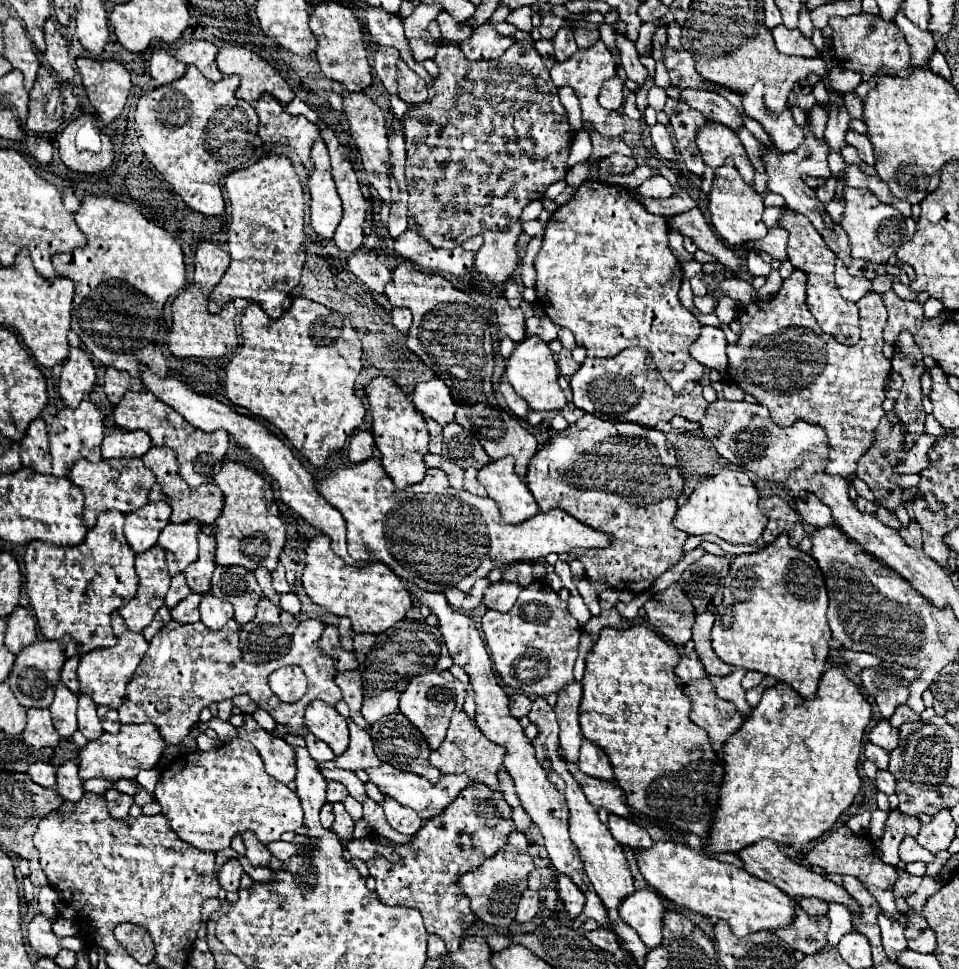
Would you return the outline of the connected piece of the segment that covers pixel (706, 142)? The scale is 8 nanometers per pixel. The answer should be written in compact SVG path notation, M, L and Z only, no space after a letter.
M715 121L705 123L697 131L697 147L703 155L703 161L713 169L721 167L725 159L733 159L743 181L753 185L755 169L749 161L749 155L745 153L745 147L741 145L739 137L729 127L723 127L721 123L715 123Z

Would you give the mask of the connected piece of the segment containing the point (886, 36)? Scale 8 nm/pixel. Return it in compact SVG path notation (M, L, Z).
M859 13L859 15L841 17L841 19L837 19L837 23L829 23L829 27L833 29L831 51L833 51L839 67L861 73L863 81L869 81L877 69L903 71L911 65L909 47L905 43L903 33L899 31L899 27L895 23L887 23L877 15Z

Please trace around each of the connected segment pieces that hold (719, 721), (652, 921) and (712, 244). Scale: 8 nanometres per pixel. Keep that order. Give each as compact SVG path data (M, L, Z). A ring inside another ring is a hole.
M707 679L685 685L685 693L693 701L691 721L709 733L711 745L715 751L721 751L731 733L739 729L743 717L733 703L723 701L715 695L715 687Z
M651 887L637 889L635 895L623 899L623 903L619 905L621 919L639 933L641 941L649 949L661 943L663 911L665 911L665 905Z
M695 207L687 213L679 213L679 215L673 215L669 217L669 223L681 233L681 235L687 235L695 241L695 245L701 249L701 251L707 251L711 253L721 265L725 265L725 269L729 269L733 275L737 275L739 279L743 281L749 281L753 279L753 275L747 271L745 265L741 265L741 257L731 251L729 247L723 245L723 241L713 233L711 225L705 221L703 213Z

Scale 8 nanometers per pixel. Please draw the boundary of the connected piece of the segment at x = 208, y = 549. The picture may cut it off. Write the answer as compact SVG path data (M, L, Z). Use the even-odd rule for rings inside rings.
M199 533L199 557L185 569L187 585L195 593L205 593L211 587L211 573L215 569L215 537Z

